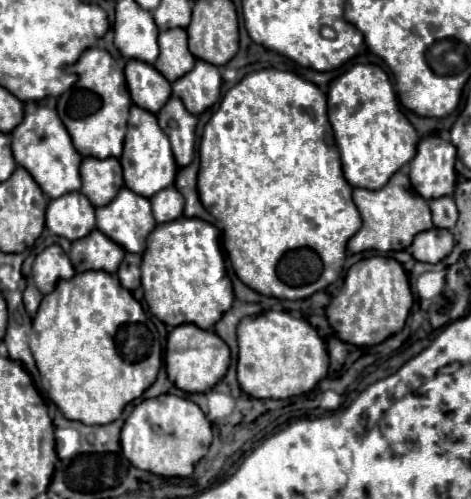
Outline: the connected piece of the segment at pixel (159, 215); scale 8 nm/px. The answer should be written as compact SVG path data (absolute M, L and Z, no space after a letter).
M167 187L165 191L159 191L153 195L151 207L153 207L153 217L157 223L167 223L173 219L179 219L183 215L183 197L175 187Z

